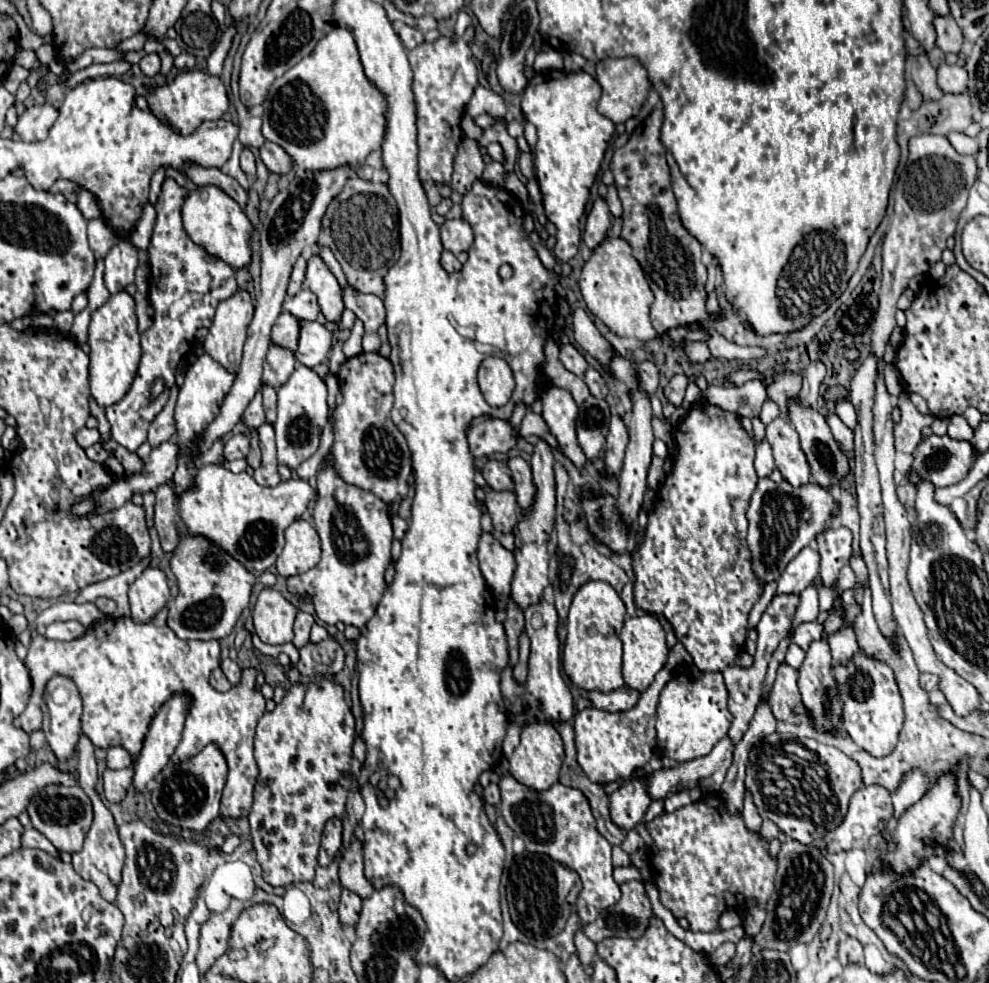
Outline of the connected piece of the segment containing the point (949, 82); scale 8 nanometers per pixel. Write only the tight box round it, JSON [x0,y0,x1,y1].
[938,66,968,94]

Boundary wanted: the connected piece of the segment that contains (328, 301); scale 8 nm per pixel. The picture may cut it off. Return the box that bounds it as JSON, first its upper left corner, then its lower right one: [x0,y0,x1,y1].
[304,254,344,322]

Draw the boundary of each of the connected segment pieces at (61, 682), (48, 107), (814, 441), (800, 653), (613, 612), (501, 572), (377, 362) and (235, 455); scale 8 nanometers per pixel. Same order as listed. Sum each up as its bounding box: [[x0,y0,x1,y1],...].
[[42,674,81,760],[16,104,58,142],[788,398,850,488],[786,644,804,668],[564,582,626,692],[478,534,516,610],[328,352,412,504],[224,434,248,462]]

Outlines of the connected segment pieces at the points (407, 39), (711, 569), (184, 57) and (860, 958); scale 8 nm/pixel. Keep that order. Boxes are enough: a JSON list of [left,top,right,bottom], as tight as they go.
[[398,26,424,50],[632,404,762,672],[174,52,196,70],[838,936,864,966]]

